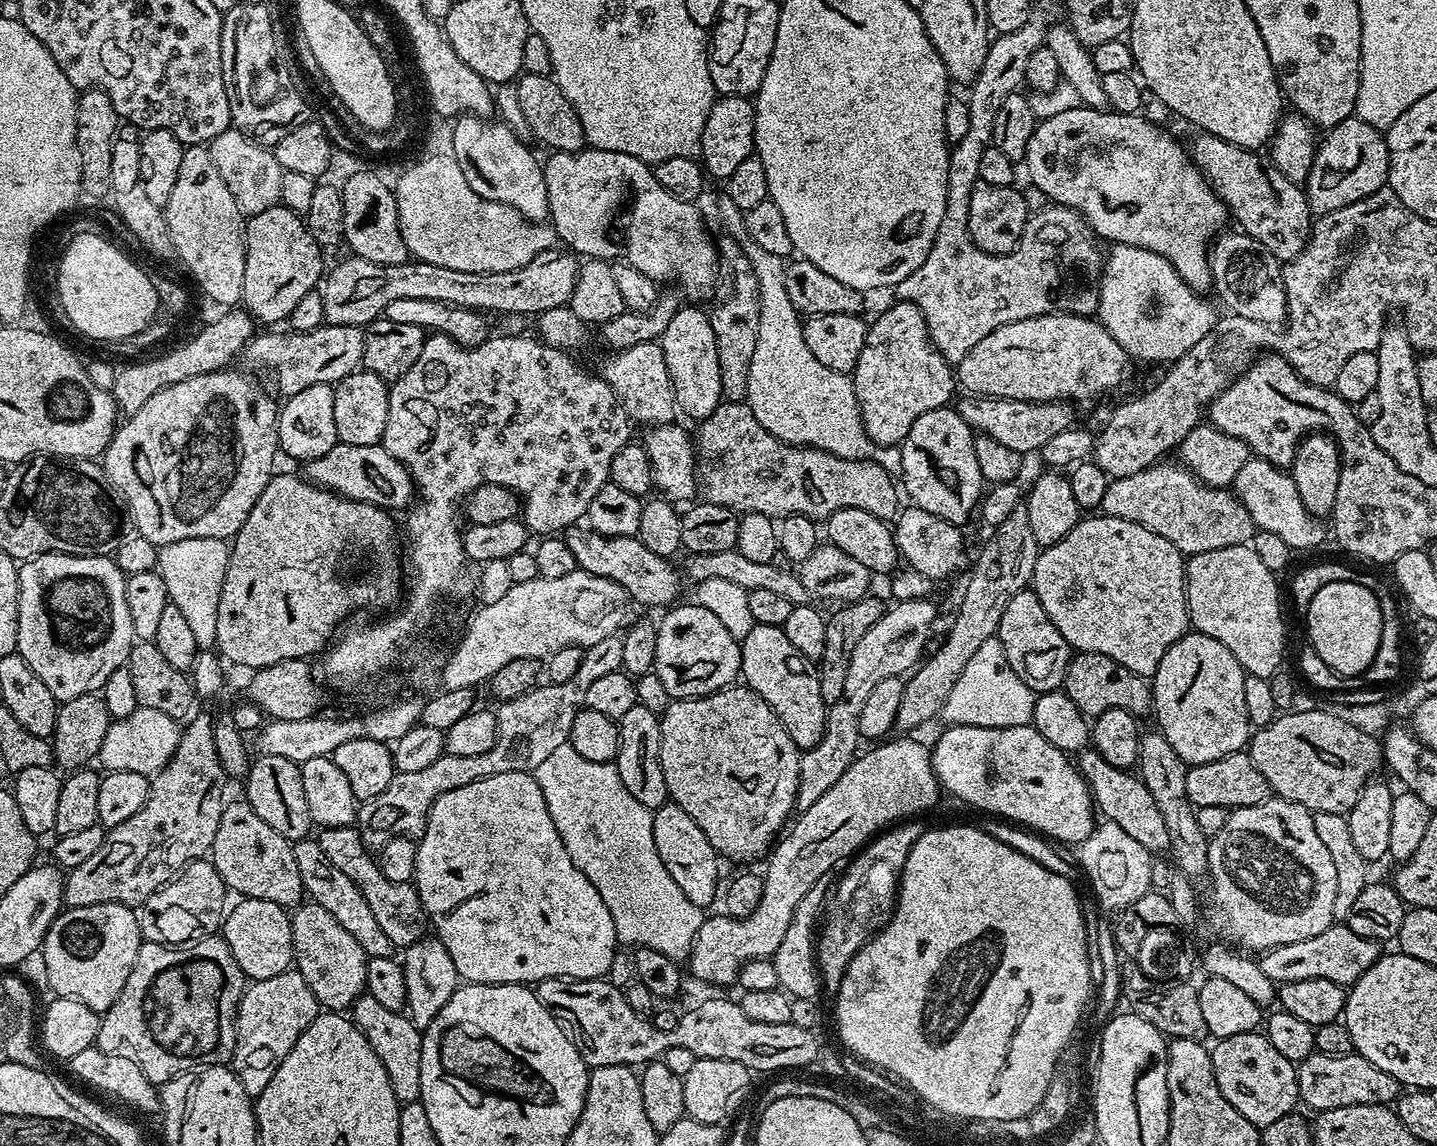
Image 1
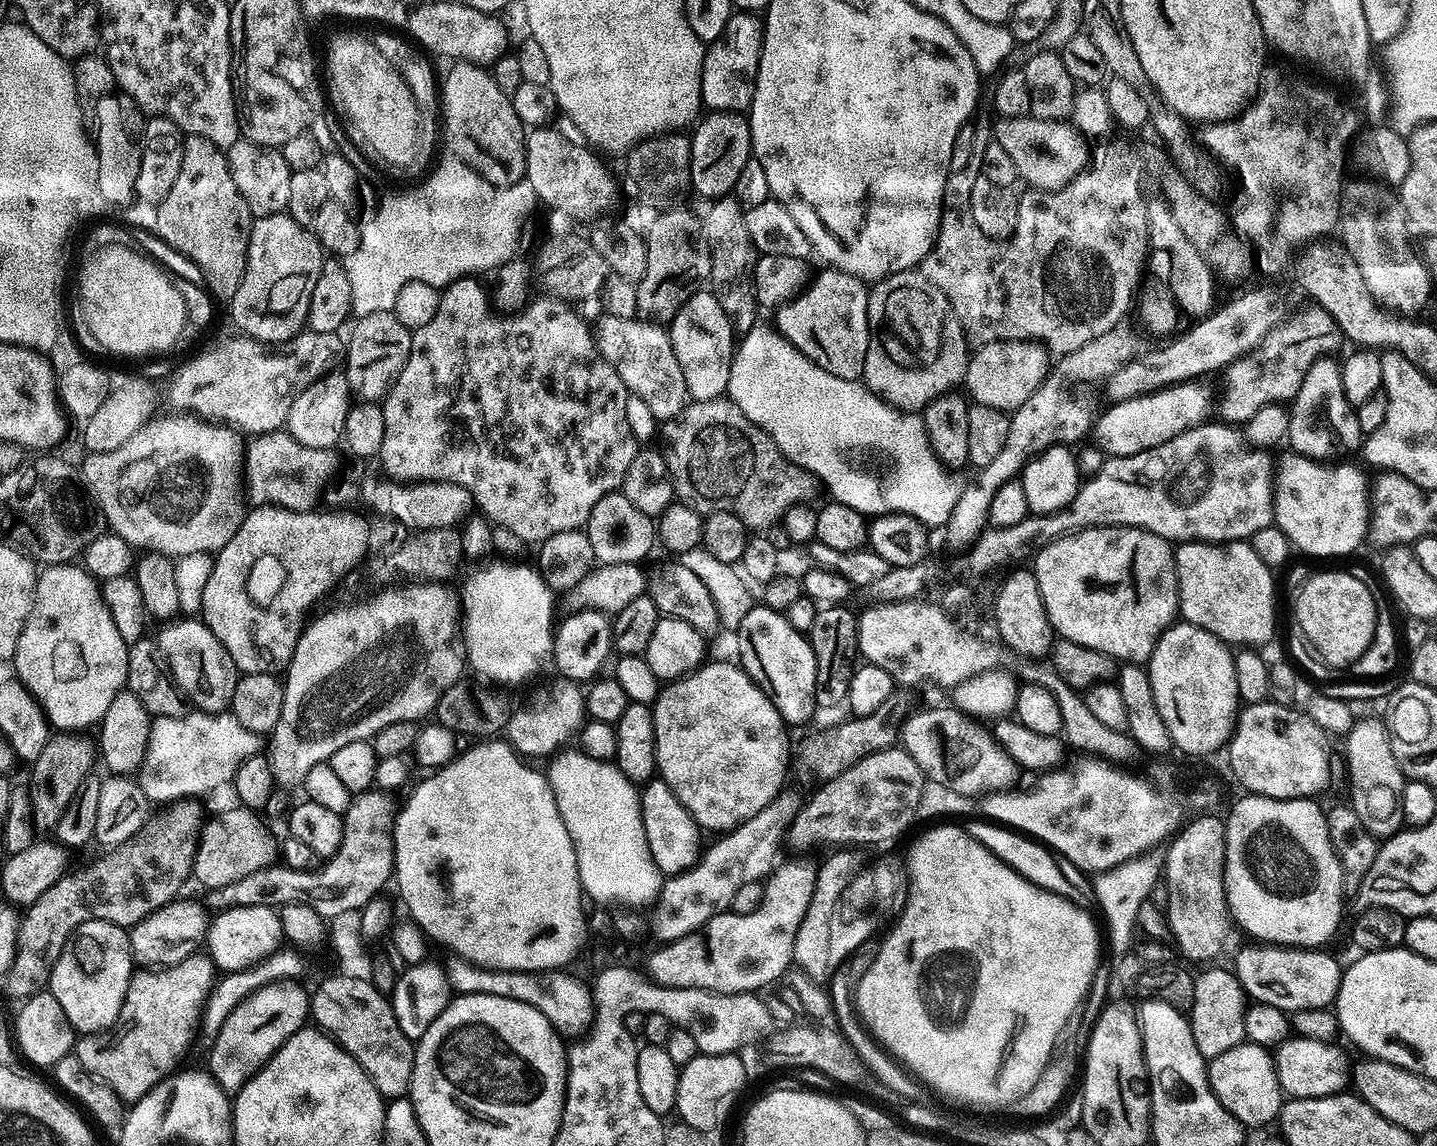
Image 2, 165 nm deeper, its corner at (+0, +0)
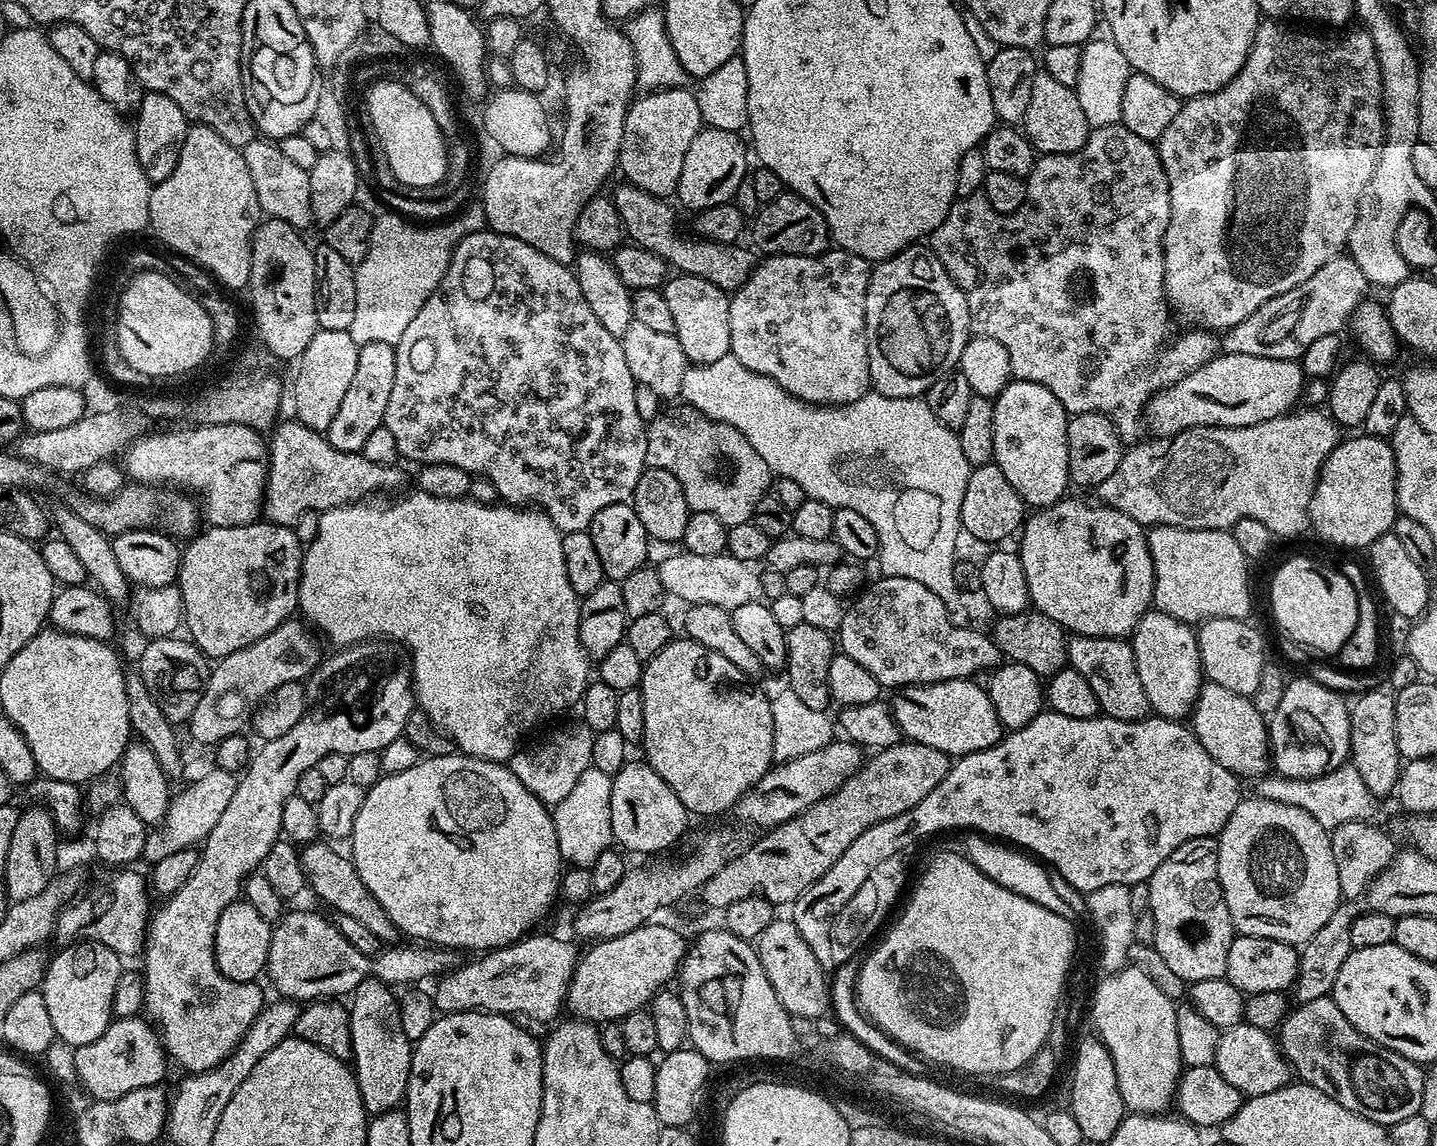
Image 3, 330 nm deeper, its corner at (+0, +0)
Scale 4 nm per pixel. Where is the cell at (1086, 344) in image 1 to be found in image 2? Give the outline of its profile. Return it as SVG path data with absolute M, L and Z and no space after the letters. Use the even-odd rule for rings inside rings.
M999 340L993 344L983 344L971 353L962 384L968 387L967 395L975 403L994 406L999 412L1008 414L1026 402L1026 398L1030 398L1033 390L1048 375L1050 360L1047 358L1039 347L1023 340Z

